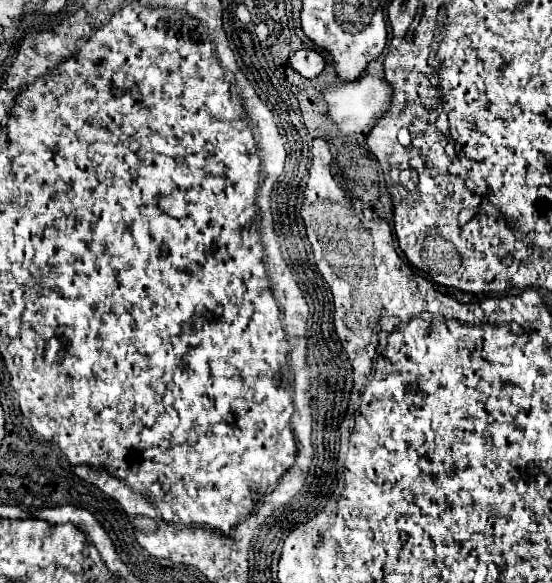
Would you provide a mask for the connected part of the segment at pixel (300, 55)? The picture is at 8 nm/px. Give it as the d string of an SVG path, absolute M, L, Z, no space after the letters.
M301 48L295 54L291 54L289 64L295 72L299 72L303 78L315 78L325 68L325 58L311 48Z

